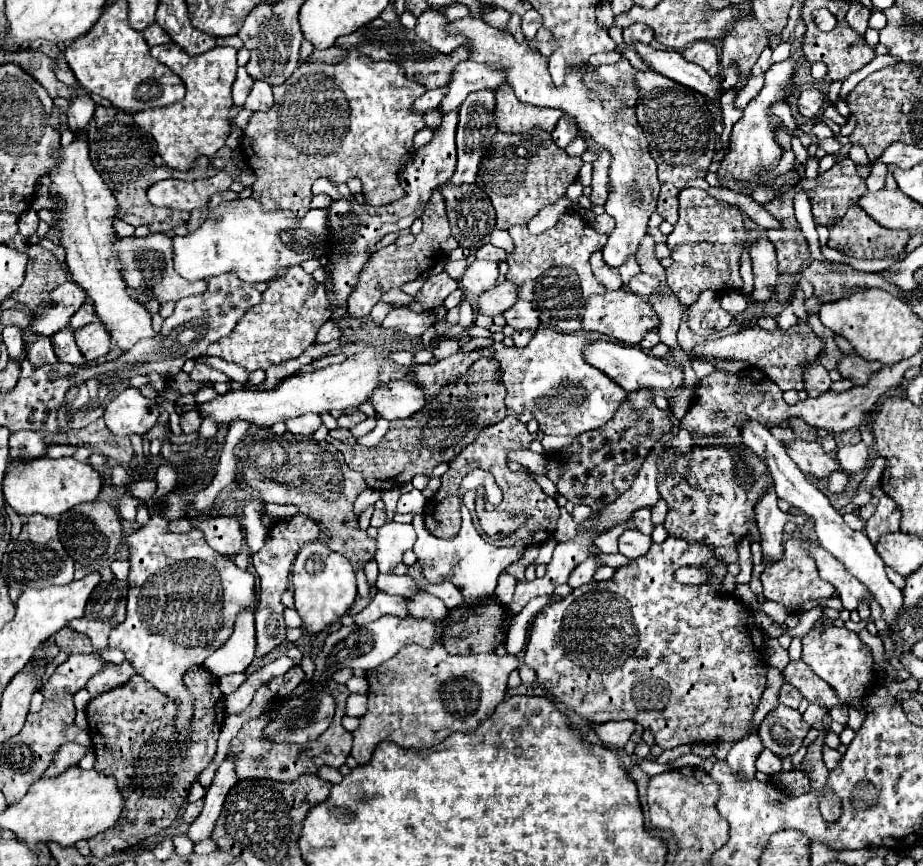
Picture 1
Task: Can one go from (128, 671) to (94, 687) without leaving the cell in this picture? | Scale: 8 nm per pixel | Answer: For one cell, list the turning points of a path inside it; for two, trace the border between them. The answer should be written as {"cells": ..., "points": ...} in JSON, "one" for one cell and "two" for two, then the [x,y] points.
{"cells":"one","points":[[111,676]]}

